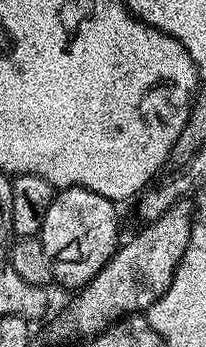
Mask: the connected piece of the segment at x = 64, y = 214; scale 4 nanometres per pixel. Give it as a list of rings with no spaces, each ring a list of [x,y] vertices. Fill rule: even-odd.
[[[85,187],[60,189],[44,214],[38,232],[54,281],[65,288],[80,290],[89,284],[119,247],[119,216],[116,203]]]

